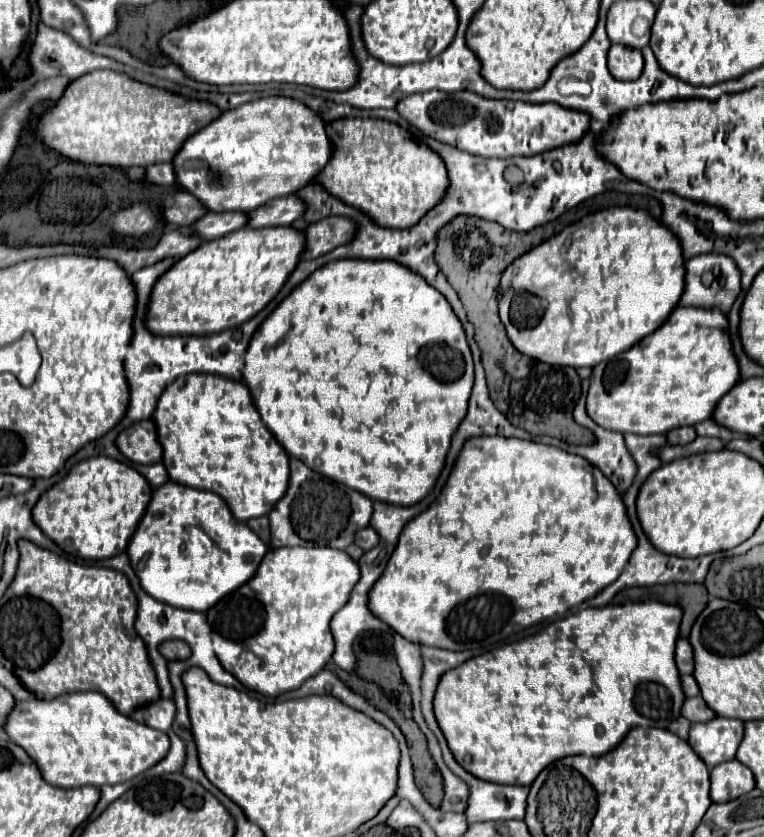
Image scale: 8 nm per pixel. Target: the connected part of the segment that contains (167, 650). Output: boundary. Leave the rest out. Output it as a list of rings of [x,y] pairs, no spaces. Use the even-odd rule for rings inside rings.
[[[166,640],[158,646],[158,650],[166,660],[186,660],[186,658],[190,658],[190,648],[182,640]]]

